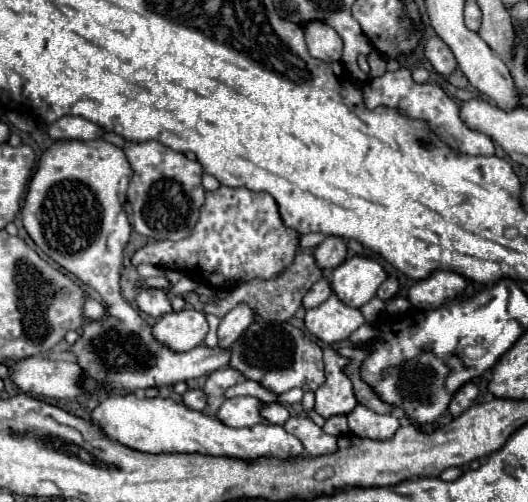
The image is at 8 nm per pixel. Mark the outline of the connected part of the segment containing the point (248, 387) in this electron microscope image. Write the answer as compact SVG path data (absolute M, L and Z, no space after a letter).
M245 379L233 387L229 387L225 391L225 397L231 399L231 397L239 397L239 395L251 395L251 397L259 397L261 401L269 401L269 403L277 402L277 395L267 391L265 387L261 387L257 381L251 381L251 379Z

